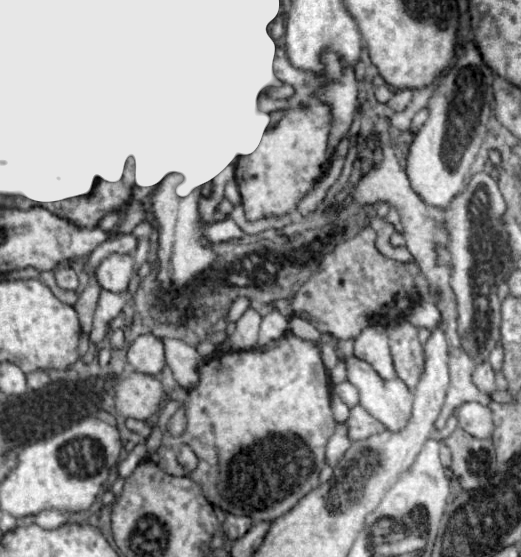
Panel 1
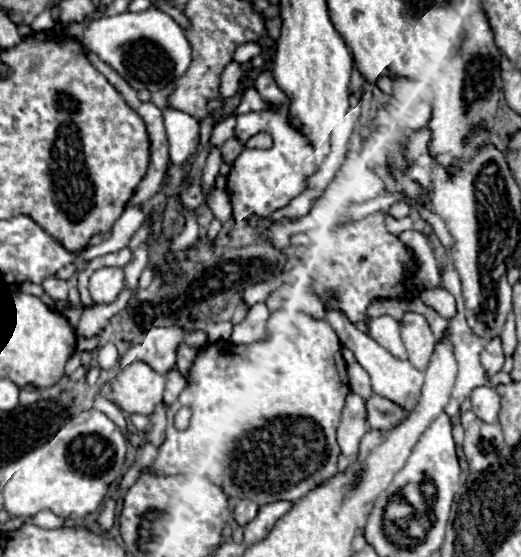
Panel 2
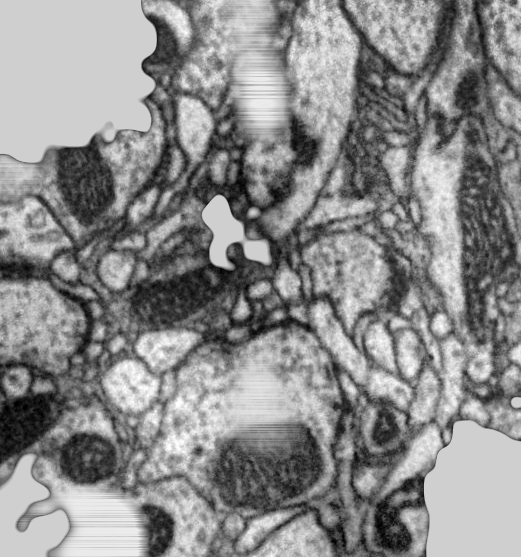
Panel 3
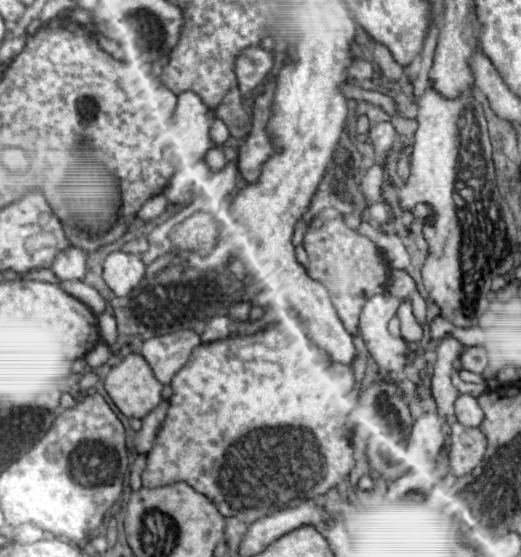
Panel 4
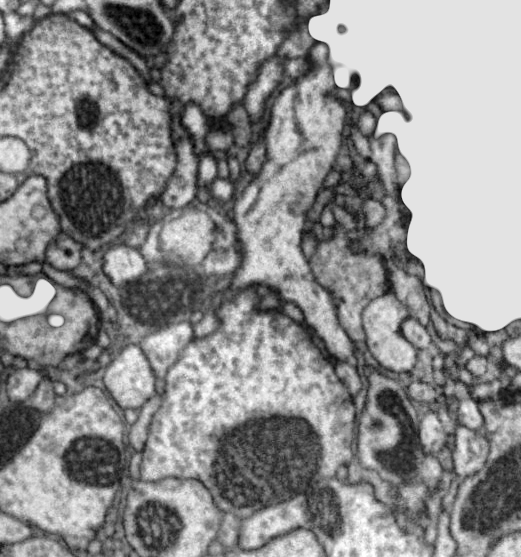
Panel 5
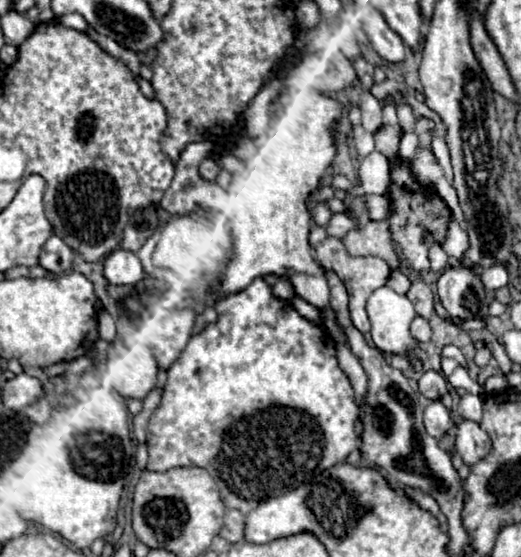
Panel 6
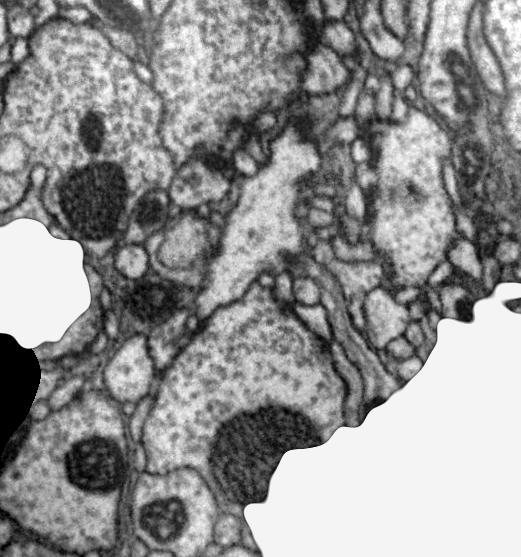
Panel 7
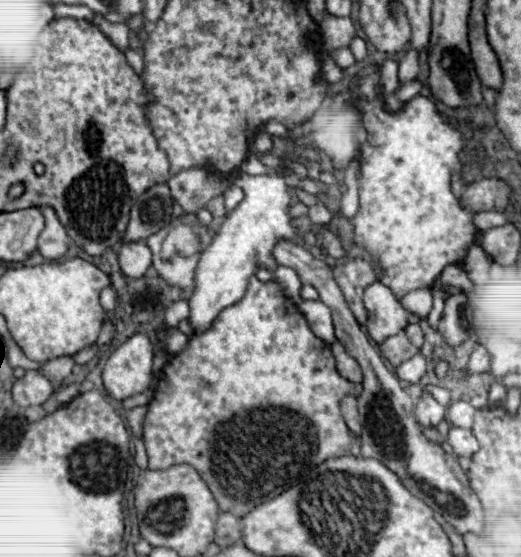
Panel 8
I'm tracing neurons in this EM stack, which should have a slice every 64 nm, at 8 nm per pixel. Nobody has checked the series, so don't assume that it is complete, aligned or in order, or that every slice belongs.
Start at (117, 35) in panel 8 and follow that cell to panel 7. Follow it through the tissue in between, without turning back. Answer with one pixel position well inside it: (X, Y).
(121, 39)

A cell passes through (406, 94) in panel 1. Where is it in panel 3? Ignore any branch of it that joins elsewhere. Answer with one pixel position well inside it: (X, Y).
(396, 84)

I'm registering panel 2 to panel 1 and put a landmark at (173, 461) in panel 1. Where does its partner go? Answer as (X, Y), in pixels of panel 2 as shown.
(179, 458)

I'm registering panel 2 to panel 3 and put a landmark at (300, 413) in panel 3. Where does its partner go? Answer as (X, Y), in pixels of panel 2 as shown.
(311, 399)

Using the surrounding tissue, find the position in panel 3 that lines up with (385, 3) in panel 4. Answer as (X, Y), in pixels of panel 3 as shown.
(389, 8)

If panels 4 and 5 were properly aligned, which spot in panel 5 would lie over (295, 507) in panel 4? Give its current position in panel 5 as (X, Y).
(291, 502)

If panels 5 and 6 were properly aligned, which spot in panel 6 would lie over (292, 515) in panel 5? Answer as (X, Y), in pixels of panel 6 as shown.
(297, 509)

